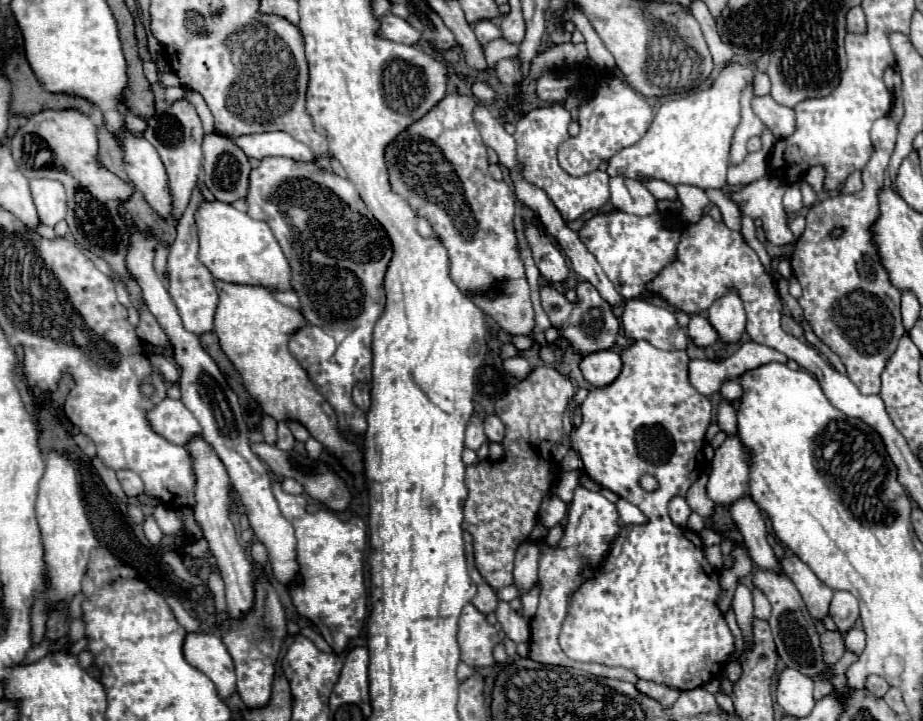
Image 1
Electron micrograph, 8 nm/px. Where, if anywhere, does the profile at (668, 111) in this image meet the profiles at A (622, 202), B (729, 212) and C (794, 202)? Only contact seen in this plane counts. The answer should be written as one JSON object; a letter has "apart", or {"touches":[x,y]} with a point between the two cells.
{"A":{"touches":[626,176]},"B":{"touches":[714,187]},"C":"apart"}

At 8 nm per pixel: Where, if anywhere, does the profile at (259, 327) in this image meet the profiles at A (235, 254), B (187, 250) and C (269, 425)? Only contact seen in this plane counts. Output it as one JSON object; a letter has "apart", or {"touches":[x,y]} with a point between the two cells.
{"A":{"touches":[242,284]},"B":{"touches":[216,303]},"C":{"touches":[271,416]}}

